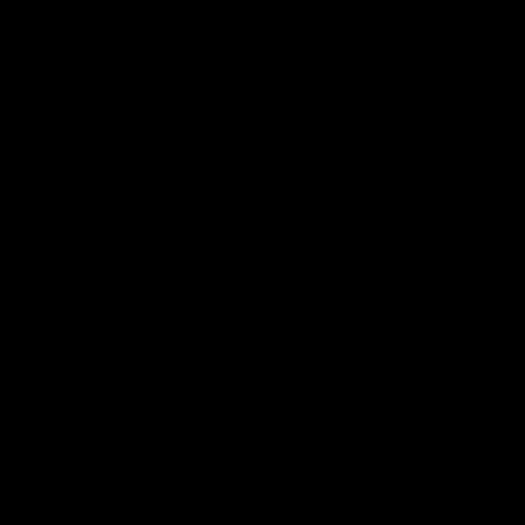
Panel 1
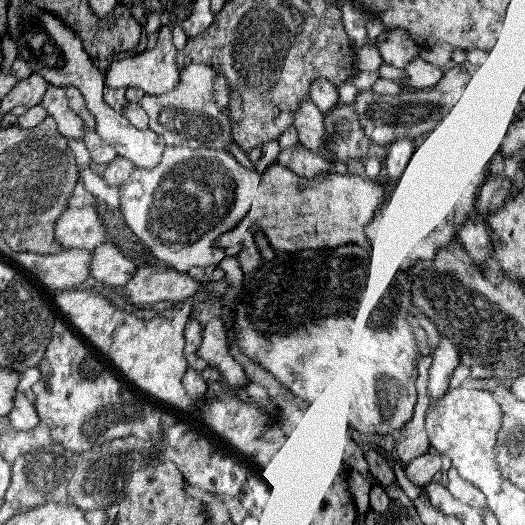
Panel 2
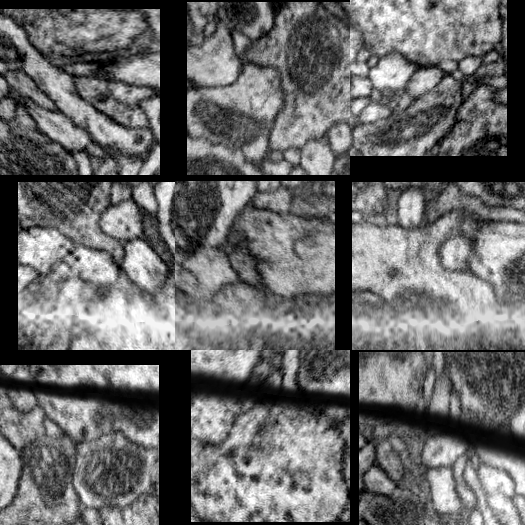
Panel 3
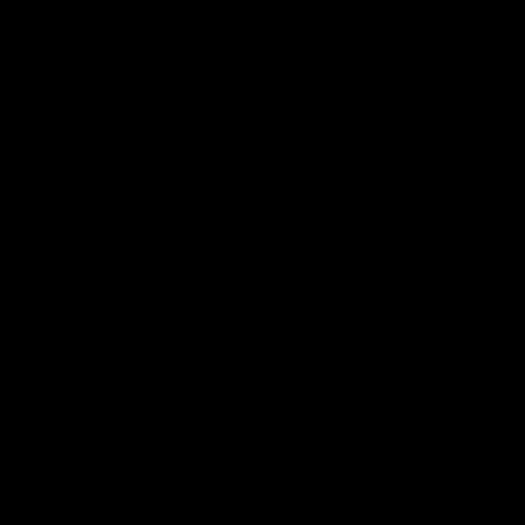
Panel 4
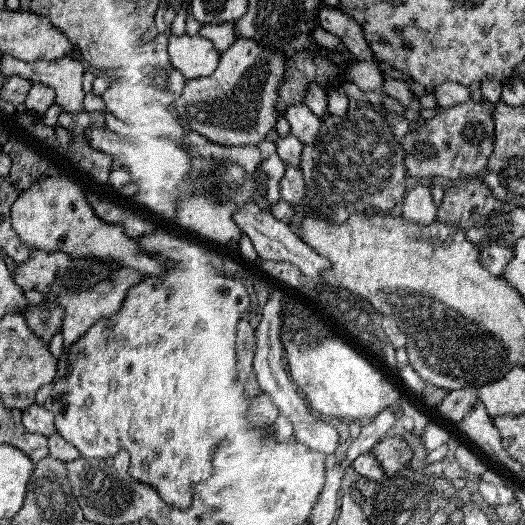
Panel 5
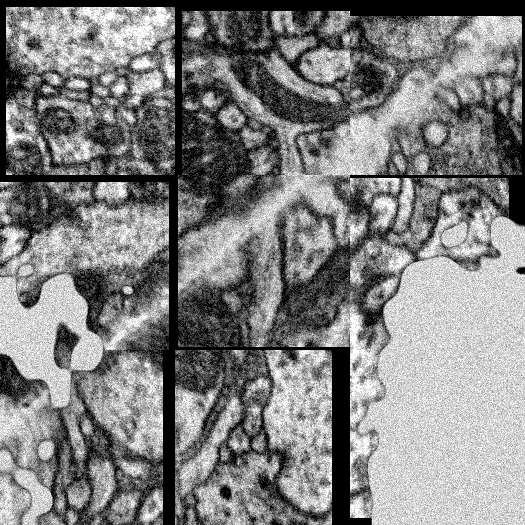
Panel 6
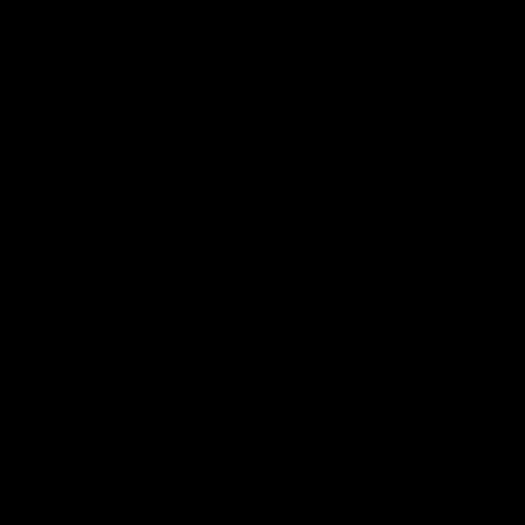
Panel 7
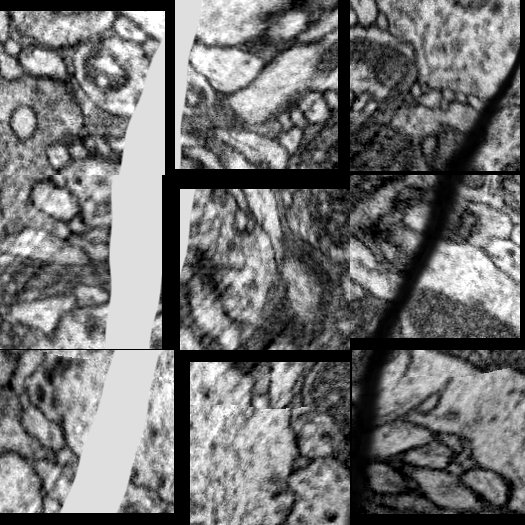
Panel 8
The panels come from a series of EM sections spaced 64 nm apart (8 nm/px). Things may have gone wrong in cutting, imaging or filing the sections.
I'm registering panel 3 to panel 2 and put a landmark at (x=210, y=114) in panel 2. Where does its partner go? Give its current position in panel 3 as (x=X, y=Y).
(x=249, y=114)

